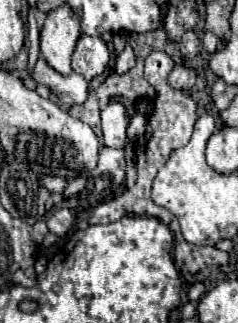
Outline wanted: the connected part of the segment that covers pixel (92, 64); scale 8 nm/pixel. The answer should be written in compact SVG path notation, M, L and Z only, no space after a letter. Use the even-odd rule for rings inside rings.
M82 35L72 55L71 66L76 73L90 81L92 77L100 75L106 69L108 59L110 59L108 47L100 37Z

